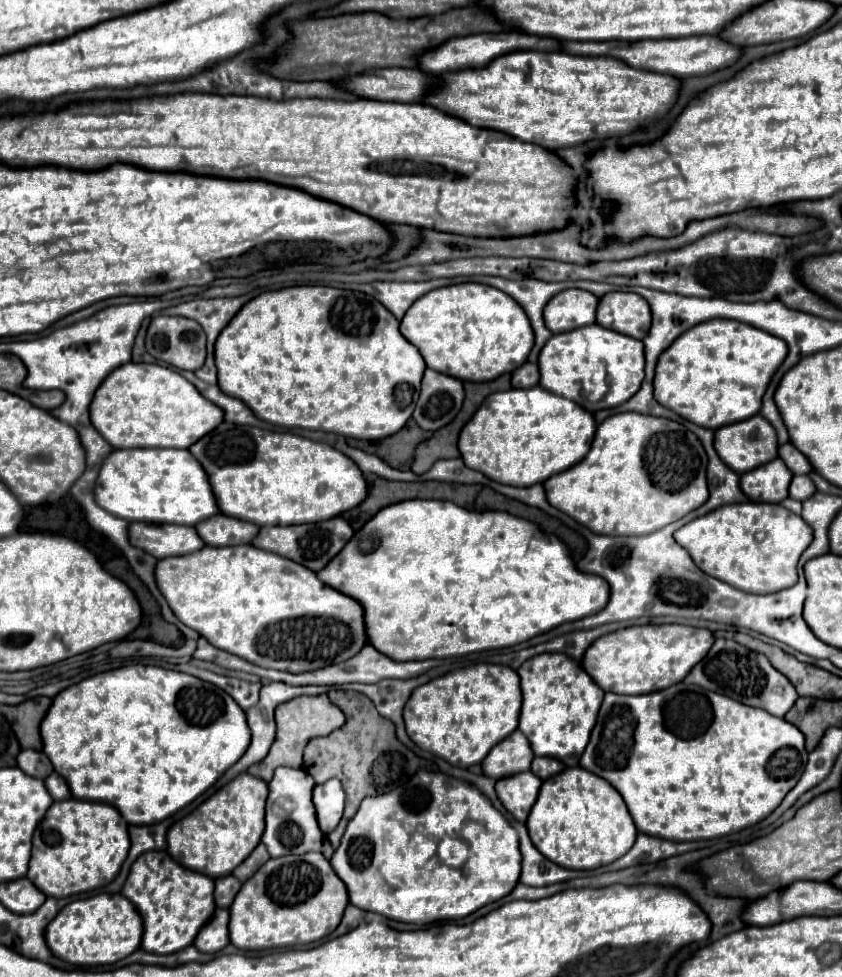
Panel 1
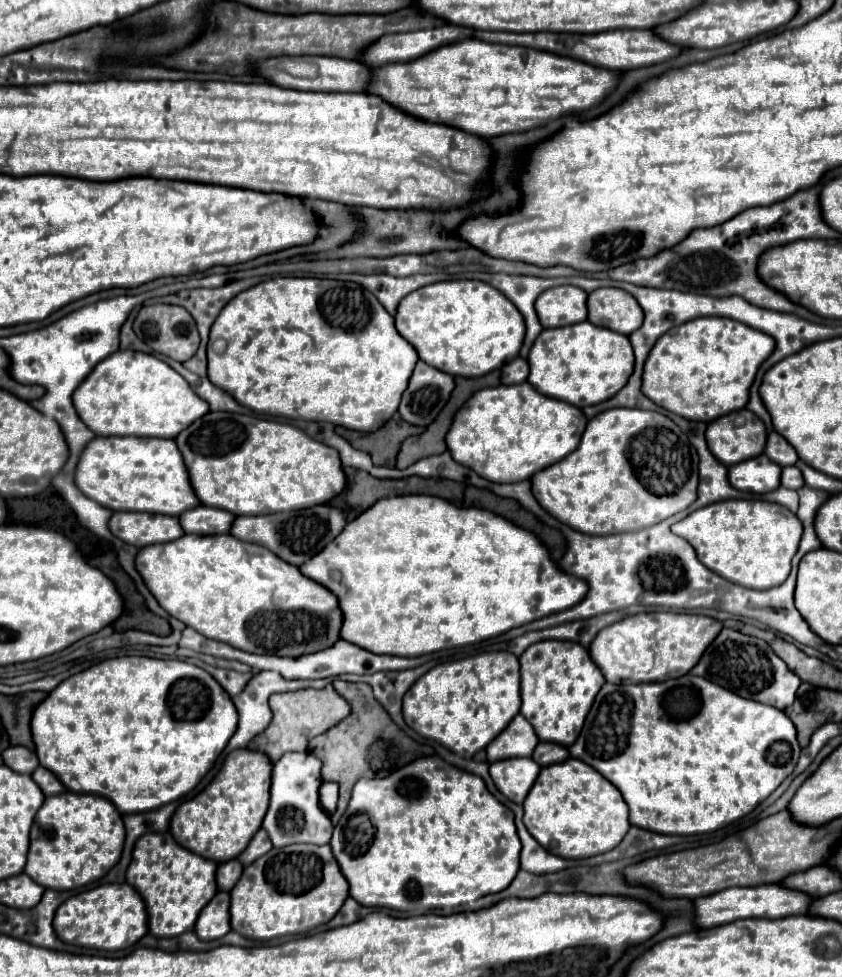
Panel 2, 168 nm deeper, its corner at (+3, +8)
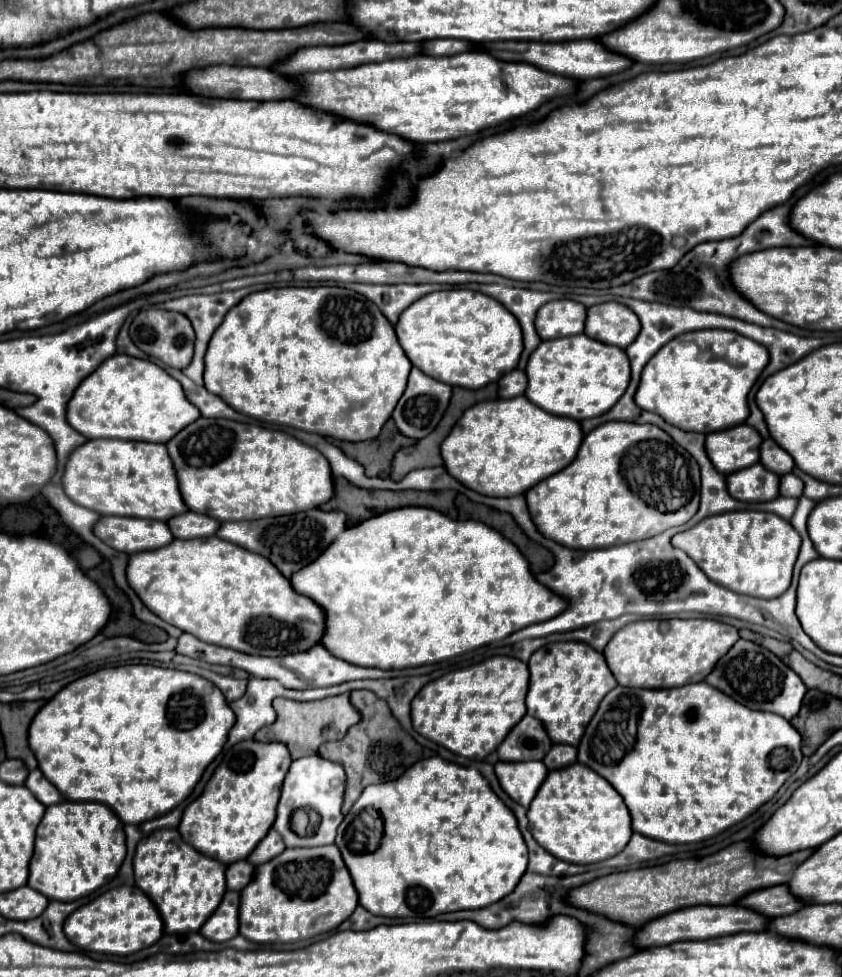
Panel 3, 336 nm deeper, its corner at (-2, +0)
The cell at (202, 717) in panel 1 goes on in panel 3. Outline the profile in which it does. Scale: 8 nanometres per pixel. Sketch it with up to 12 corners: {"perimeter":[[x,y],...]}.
{"perimeter":[[103,668],[33,718],[39,770],[125,824],[177,808],[233,710],[181,670]]}

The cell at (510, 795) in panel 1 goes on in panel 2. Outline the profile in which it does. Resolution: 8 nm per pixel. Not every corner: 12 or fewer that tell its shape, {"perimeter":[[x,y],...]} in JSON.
{"perimeter":[[532,758],[492,762],[498,790],[522,804],[540,766]]}

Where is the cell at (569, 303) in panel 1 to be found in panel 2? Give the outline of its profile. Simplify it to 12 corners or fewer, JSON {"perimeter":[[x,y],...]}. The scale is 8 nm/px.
{"perimeter":[[550,288],[536,300],[544,328],[584,322],[586,292]]}

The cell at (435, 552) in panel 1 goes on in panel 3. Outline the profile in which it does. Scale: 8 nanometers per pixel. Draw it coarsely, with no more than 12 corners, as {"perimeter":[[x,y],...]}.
{"perimeter":[[483,522],[347,528],[291,584],[357,666],[461,656],[569,602]]}

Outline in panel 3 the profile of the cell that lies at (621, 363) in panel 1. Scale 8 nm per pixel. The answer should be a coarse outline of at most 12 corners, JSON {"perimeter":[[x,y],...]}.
{"perimeter":[[587,334],[543,340],[525,396],[581,422],[625,394],[623,348]]}

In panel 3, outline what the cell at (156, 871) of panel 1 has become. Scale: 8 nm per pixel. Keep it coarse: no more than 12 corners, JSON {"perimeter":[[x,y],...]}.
{"perimeter":[[157,830],[135,884],[165,934],[197,932],[225,894],[225,866]]}

